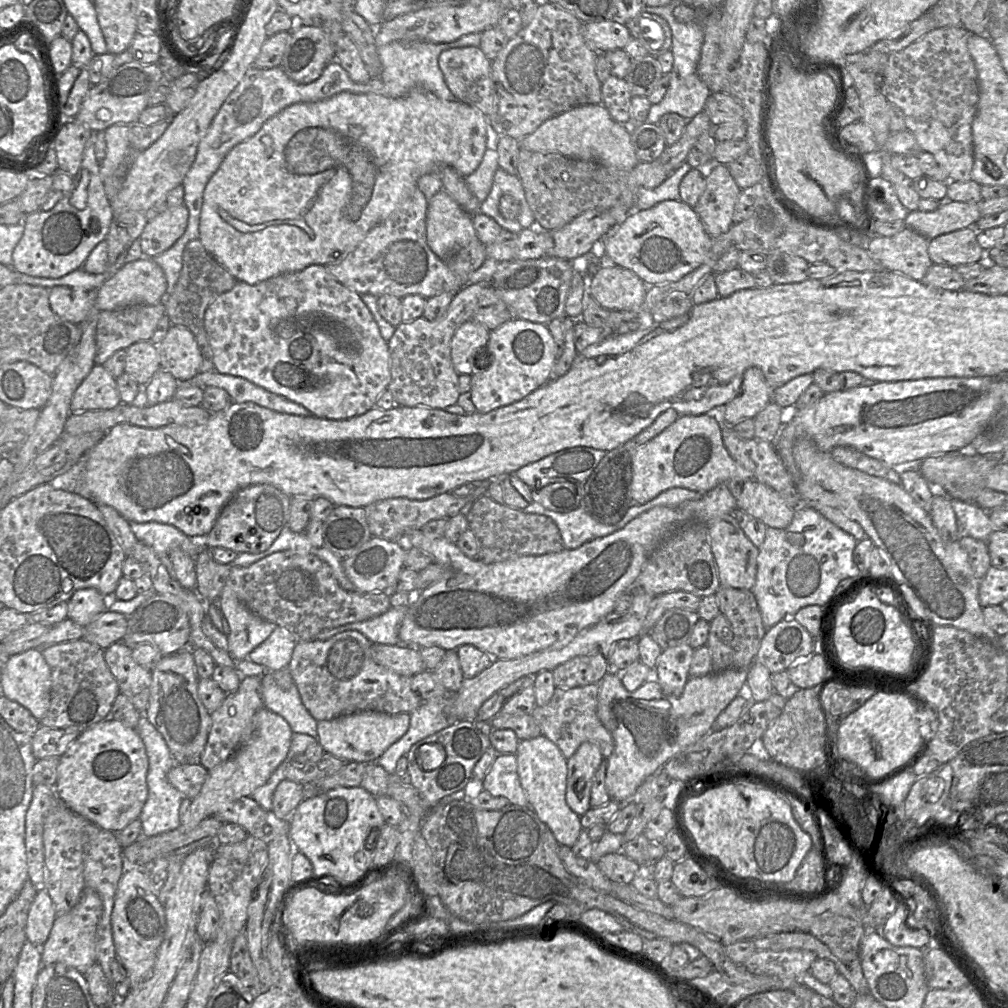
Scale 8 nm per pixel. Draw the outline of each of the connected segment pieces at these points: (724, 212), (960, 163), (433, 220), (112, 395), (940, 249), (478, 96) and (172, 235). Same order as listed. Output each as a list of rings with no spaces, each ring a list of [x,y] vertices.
[[[714,162],[706,177],[706,189],[694,207],[712,238],[726,233],[734,224],[733,213],[740,192],[727,166]]]
[[[962,26],[936,28],[902,51],[890,54],[885,69],[885,95],[888,101],[897,106],[903,112],[906,130],[910,131],[914,135],[921,151],[928,152],[934,156],[937,163],[947,172],[948,181],[950,182],[967,182],[971,180],[971,172],[974,164],[972,122],[976,114],[978,103],[978,78],[975,64],[967,47],[967,40],[969,36],[970,33]]]
[[[443,189],[428,201],[426,238],[431,250],[443,261],[477,238],[472,215]]]
[[[94,365],[73,393],[70,411],[108,410],[120,403],[116,379],[103,365]]]
[[[967,227],[929,240],[928,255],[932,263],[953,268],[977,263],[982,256],[977,232],[974,227]]]
[[[462,47],[442,52],[438,59],[444,80],[456,100],[481,111],[489,116],[494,103],[494,83],[492,81],[491,64],[479,47]]]
[[[183,204],[148,220],[138,238],[143,256],[155,257],[169,249],[184,234],[188,215],[188,209]]]

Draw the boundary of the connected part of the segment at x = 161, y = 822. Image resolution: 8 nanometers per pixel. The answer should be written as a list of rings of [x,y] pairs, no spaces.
[[[143,714],[139,719],[137,731],[145,745],[149,762],[147,773],[148,796],[139,819],[142,823],[142,836],[152,837],[175,830],[180,826],[179,810],[184,795],[168,781],[167,775],[174,766],[174,759],[163,736]]]

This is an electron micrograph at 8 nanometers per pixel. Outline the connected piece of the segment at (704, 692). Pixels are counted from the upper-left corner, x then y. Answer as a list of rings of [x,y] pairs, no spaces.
[[[731,667],[701,677],[690,677],[682,694],[675,697],[664,694],[654,677],[630,692],[622,683],[621,674],[609,671],[599,683],[597,715],[614,740],[605,775],[605,787],[611,801],[623,804],[637,799],[638,788],[647,777],[712,731],[713,723],[739,695],[746,680],[747,669]]]

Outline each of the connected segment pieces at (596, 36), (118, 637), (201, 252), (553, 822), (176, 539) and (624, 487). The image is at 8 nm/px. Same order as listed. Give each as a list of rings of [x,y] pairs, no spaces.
[[[620,21],[584,23],[583,35],[598,53],[623,49],[632,38],[629,29]]]
[[[105,610],[85,627],[83,639],[105,650],[113,643],[122,641],[127,626],[127,616]]]
[[[199,239],[189,241],[183,251],[183,263],[178,281],[164,300],[165,314],[172,325],[191,331],[202,356],[200,373],[214,371],[213,353],[204,327],[204,314],[208,305],[220,294],[229,291],[237,280],[203,247]]]
[[[542,735],[521,740],[515,756],[520,784],[527,796],[529,806],[548,826],[559,845],[571,848],[578,840],[583,828],[580,816],[566,802],[567,759],[551,740]]]
[[[129,522],[131,531],[143,544],[160,556],[167,556],[173,548],[180,548],[194,560],[203,550],[208,550],[202,540],[194,540],[172,525],[158,522]]]
[[[668,409],[660,414],[649,427],[641,431],[631,440],[606,452],[588,479],[583,483],[582,507],[592,518],[605,525],[614,525],[624,517],[630,507],[638,505],[630,495],[633,451],[663,432],[679,416],[678,412],[674,409]]]

